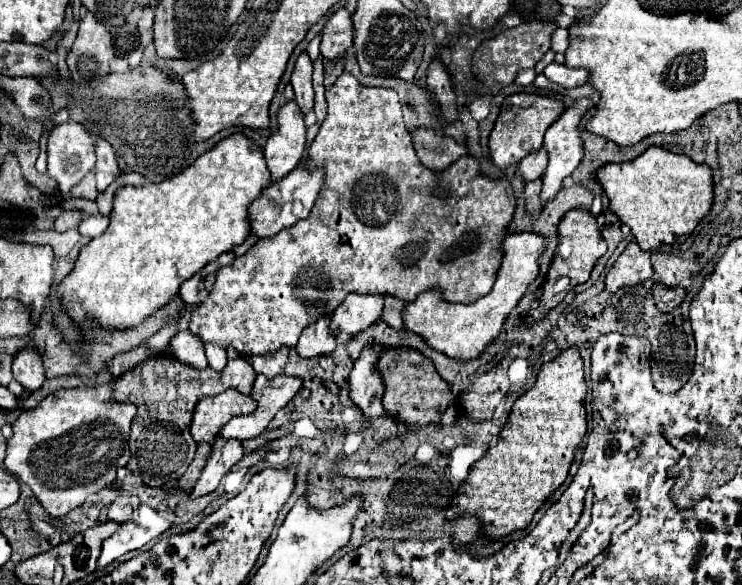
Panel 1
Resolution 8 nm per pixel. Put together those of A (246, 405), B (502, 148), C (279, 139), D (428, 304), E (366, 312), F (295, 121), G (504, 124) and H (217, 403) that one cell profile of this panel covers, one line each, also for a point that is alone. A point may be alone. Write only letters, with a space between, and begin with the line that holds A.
A H
B G
C F
D
E

